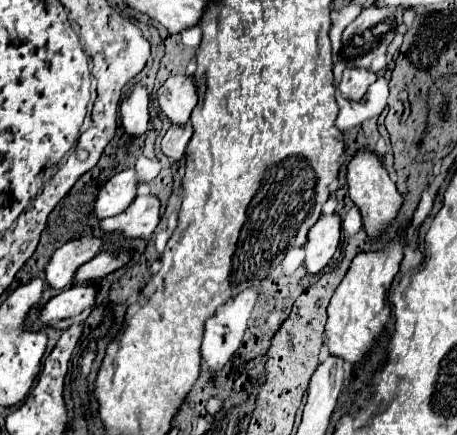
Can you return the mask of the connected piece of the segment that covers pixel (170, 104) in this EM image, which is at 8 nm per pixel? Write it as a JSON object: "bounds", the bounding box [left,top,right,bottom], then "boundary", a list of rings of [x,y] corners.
{"bounds":[156,76,198,124],"boundary":[[[170,76],[158,90],[156,100],[160,110],[168,116],[170,124],[186,124],[194,106],[198,104],[198,86],[194,76]]]}

